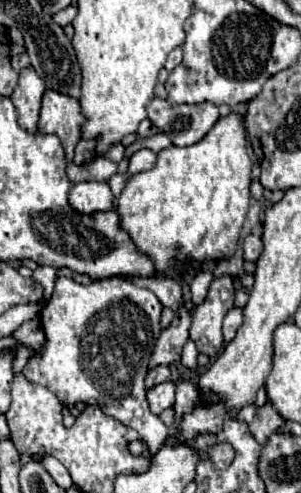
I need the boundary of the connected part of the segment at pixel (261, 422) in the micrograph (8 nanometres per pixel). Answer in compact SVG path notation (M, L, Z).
M265 403L265 407L257 407L257 405L243 407L235 419L245 419L245 423L249 423L249 429L253 431L253 437L261 445L265 445L267 439L271 437L271 433L279 425L283 425L281 415L277 415L277 411L273 409L271 403Z

